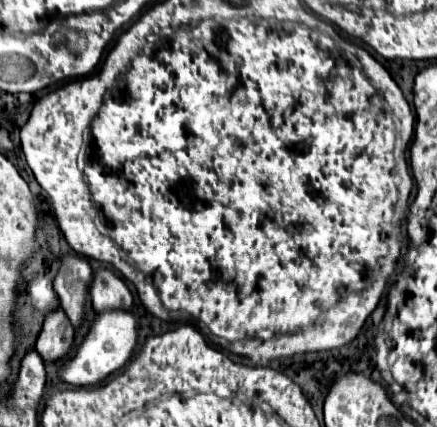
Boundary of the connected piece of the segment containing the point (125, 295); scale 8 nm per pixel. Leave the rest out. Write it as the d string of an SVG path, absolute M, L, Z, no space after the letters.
M101 268L91 284L91 300L95 312L109 310L131 310L133 294L125 282L109 268Z

